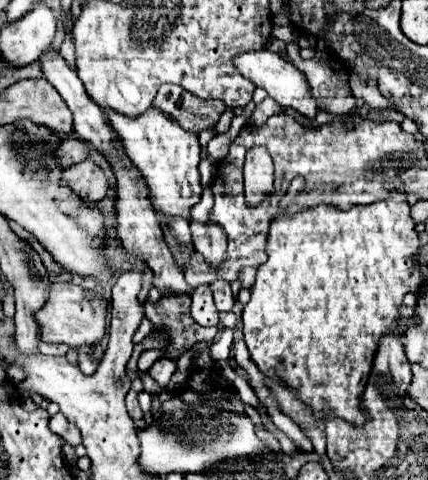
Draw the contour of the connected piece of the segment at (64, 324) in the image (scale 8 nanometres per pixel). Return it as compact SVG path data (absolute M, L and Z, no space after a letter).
M52 283L46 305L36 313L42 327L42 341L66 343L72 349L92 347L106 335L106 311L108 301L104 297L94 297L76 283Z

